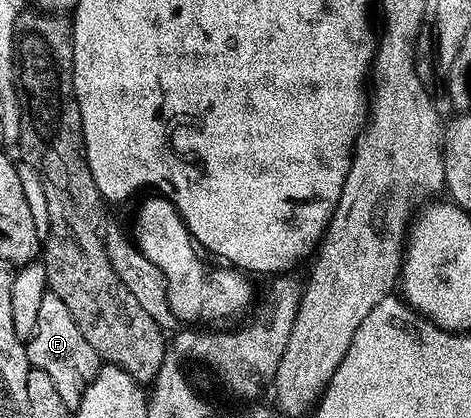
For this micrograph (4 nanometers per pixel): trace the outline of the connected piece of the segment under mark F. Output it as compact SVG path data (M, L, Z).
M51 292L45 293L39 303L39 316L35 319L33 333L25 342L25 355L29 358L32 369L47 372L47 376L57 382L59 392L67 400L80 399L81 391L103 365L95 348L91 348L91 344L83 340L83 332L79 332L75 320L71 320L67 304L63 304L63 300L59 300L59 296Z

